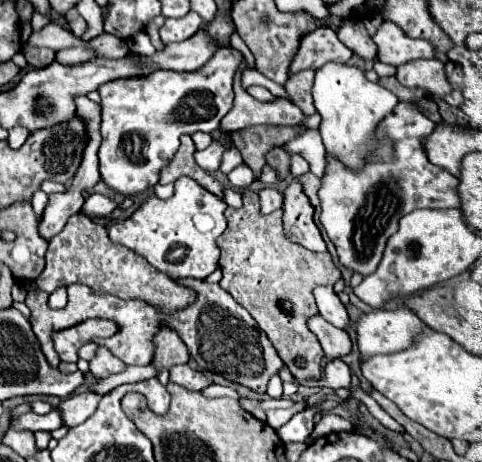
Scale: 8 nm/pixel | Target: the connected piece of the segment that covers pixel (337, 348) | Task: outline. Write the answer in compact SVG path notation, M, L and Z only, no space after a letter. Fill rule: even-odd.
M320 316L310 318L308 326L318 336L320 344L322 344L322 350L328 356L328 360L342 358L342 356L346 356L352 350L352 340L350 340L346 330L338 330L336 326L330 326Z

